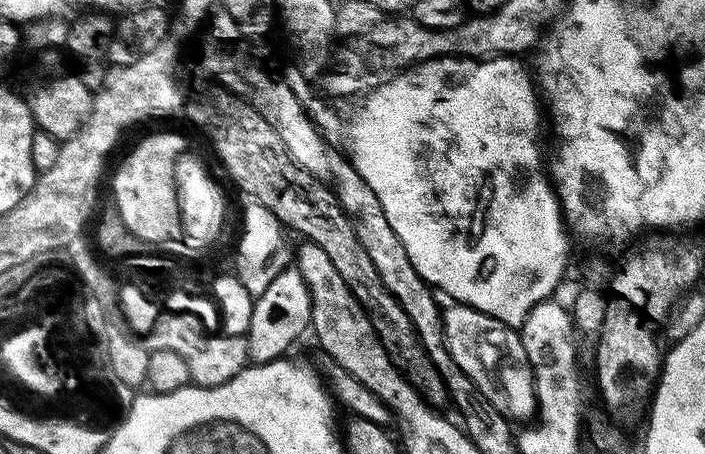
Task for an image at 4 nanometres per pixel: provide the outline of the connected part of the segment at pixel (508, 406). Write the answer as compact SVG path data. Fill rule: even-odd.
M453 303L442 312L444 345L450 350L452 361L474 382L480 395L509 421L531 421L537 415L536 384L532 380L527 356L520 341L520 333L511 324L494 318L467 304Z

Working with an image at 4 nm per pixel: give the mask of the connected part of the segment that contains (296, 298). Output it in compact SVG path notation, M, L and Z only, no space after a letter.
M283 270L259 289L252 301L250 324L246 333L249 361L268 364L279 360L300 335L309 331L312 322L312 299L302 274L295 270Z

